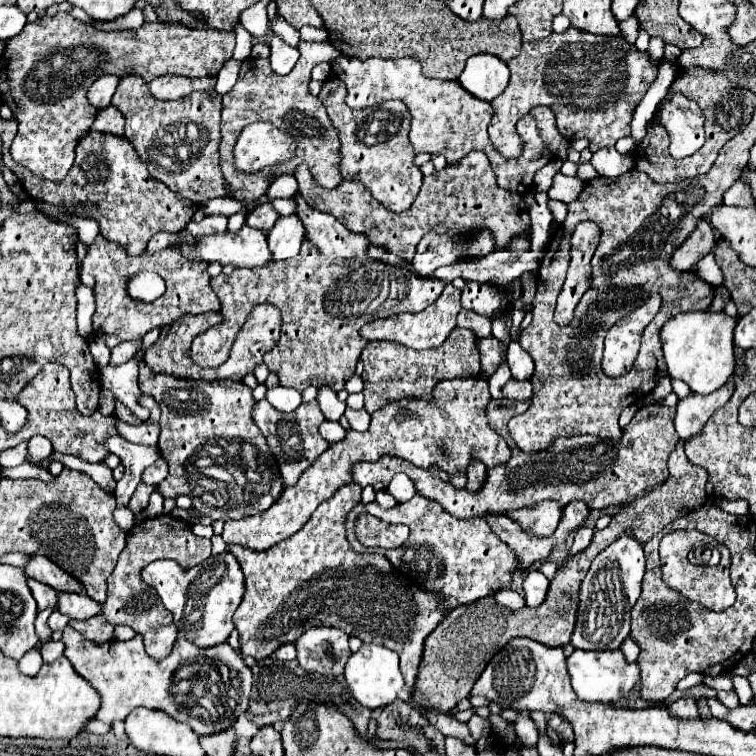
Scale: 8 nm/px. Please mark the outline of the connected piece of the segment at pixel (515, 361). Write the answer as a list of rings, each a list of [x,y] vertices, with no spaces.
[[[511,340],[509,348],[507,348],[507,362],[509,362],[513,378],[517,378],[517,380],[529,380],[531,378],[531,374],[533,374],[533,360],[523,350],[519,341]]]

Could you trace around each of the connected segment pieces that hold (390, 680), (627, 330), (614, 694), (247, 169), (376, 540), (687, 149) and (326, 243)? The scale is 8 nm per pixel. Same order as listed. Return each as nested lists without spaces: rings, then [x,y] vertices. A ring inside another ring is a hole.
[[[363,644],[355,654],[351,654],[345,666],[345,680],[353,696],[367,708],[381,708],[391,704],[403,688],[403,676],[399,670],[397,654],[377,644]]]
[[[651,294],[625,320],[609,328],[603,352],[603,370],[607,376],[625,376],[631,370],[639,352],[641,332],[655,317],[661,302],[659,294]]]
[[[573,650],[573,654],[567,658],[567,670],[571,676],[571,684],[575,694],[585,702],[603,702],[603,704],[615,704],[621,698],[625,698],[633,686],[639,682],[641,670],[637,662],[627,662],[621,650],[599,650],[599,652],[587,652],[587,650]]]
[[[255,122],[241,130],[235,146],[235,170],[243,174],[257,174],[263,168],[289,162],[297,144],[293,138],[269,122]]]
[[[359,514],[355,522],[355,536],[363,546],[399,548],[409,536],[409,528],[401,524],[385,524],[371,514]]]
[[[669,90],[669,94],[661,100],[661,106],[657,106],[655,116],[669,134],[669,152],[673,158],[685,158],[703,146],[703,112],[693,100],[685,98],[681,92]]]
[[[301,194],[295,196],[295,202],[297,216],[305,224],[305,236],[319,248],[321,254],[331,258],[361,258],[367,254],[371,242],[369,238],[365,238],[365,234],[351,232],[331,214],[313,210],[311,206],[307,206]]]

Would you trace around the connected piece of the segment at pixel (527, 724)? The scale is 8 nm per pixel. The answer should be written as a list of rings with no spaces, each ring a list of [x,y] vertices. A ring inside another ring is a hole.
[[[523,714],[523,716],[517,718],[515,730],[517,730],[517,736],[519,736],[519,740],[521,740],[521,744],[525,748],[535,748],[537,746],[537,740],[539,740],[537,726],[535,726],[535,722],[527,714]]]

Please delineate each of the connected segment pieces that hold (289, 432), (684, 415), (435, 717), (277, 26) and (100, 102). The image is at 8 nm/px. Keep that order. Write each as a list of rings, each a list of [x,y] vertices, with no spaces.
[[[261,400],[253,408],[253,420],[261,428],[263,436],[267,438],[267,444],[273,452],[273,458],[277,460],[283,488],[297,484],[301,474],[329,448],[329,442],[319,434],[319,426],[325,420],[325,416],[319,410],[319,404],[315,400],[309,404],[301,404],[297,410],[289,412],[289,414],[279,412],[267,400]]]
[[[727,382],[727,386],[721,386],[717,392],[711,392],[707,396],[691,394],[689,398],[679,400],[675,416],[675,430],[679,434],[679,440],[687,442],[693,438],[693,434],[701,434],[705,422],[731,398],[733,388],[733,382]]]
[[[425,708],[425,712],[427,712],[430,724],[440,730],[443,735],[452,734],[462,739],[466,744],[475,744],[466,723],[459,722],[455,716],[451,716],[448,712],[439,714],[437,710],[433,712],[431,708]]]
[[[279,14],[275,16],[275,24],[271,24],[271,32],[277,34],[281,40],[285,40],[289,46],[293,46],[293,48],[299,46],[299,30],[295,30],[293,26],[289,26],[285,22],[285,18],[279,16]]]
[[[111,74],[97,78],[97,80],[91,84],[89,92],[87,92],[87,100],[89,100],[97,110],[107,108],[109,102],[111,102],[111,96],[115,94],[117,82],[119,82],[119,78],[117,78],[117,76],[111,76]]]

